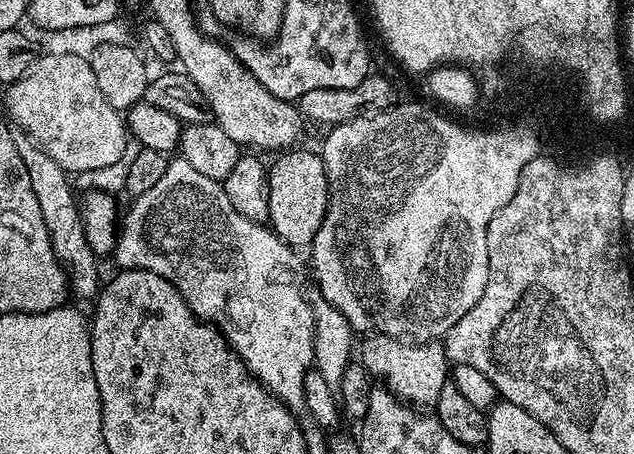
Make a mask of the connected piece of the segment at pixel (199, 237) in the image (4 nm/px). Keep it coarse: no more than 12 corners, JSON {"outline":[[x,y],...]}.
{"outline":[[182,159],[122,214],[171,281],[288,409],[315,314],[298,252]]}

